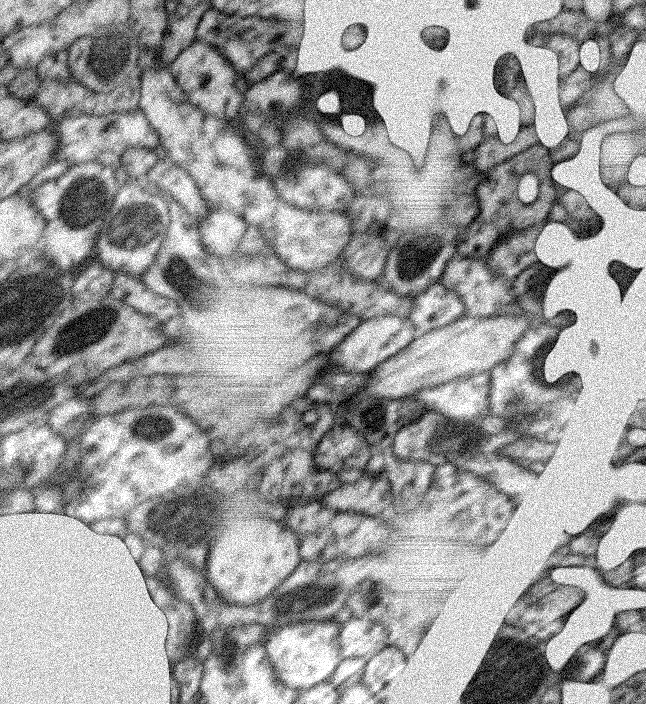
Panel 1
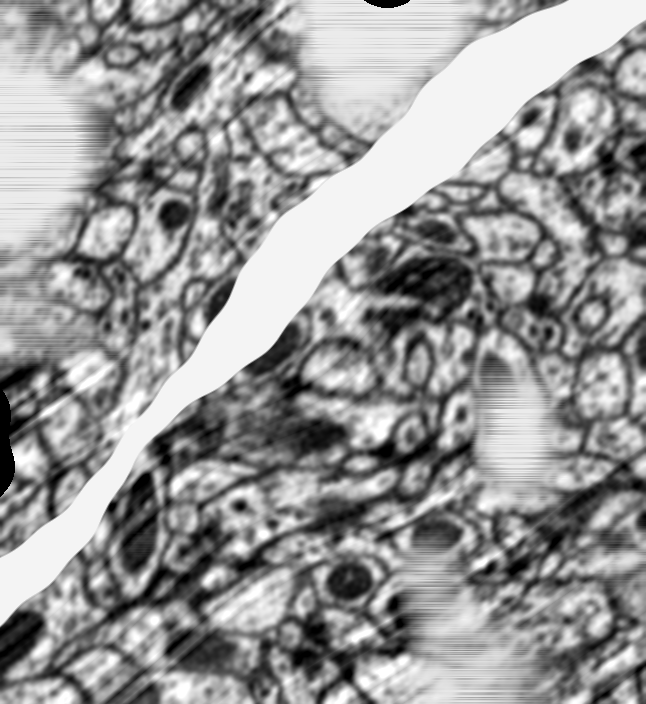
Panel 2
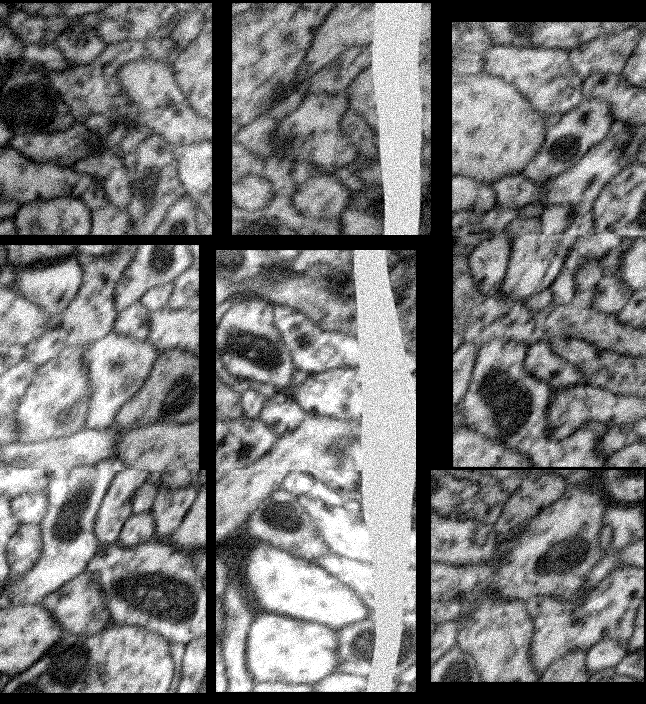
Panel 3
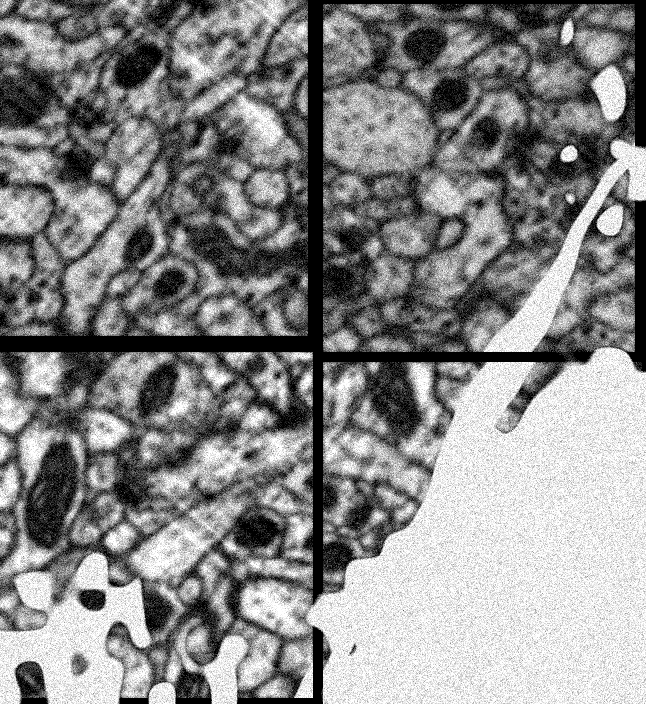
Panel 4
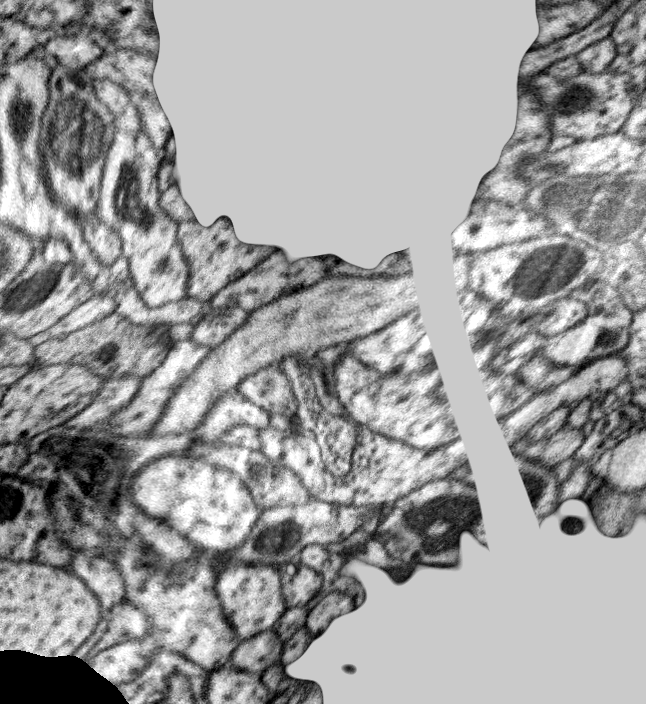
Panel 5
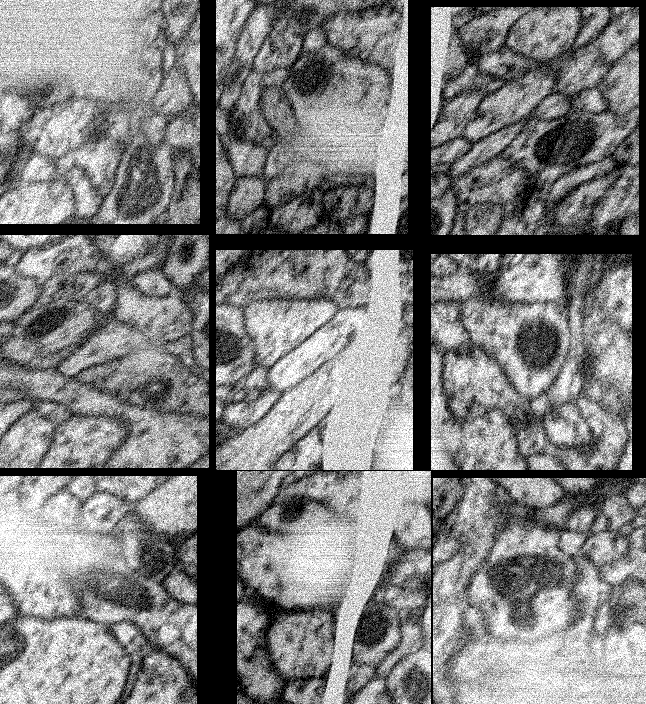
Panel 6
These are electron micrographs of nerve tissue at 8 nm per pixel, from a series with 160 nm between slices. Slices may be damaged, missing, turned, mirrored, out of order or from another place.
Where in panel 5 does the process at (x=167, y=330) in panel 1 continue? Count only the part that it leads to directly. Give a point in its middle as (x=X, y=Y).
(x=108, y=248)

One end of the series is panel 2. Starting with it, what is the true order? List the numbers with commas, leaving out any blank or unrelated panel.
2, 4, 3, 6, 5, 1

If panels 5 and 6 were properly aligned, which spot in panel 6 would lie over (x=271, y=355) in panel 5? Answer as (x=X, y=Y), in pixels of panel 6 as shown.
(x=308, y=421)

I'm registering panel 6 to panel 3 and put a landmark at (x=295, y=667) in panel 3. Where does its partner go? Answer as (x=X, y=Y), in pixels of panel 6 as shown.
(x=302, y=662)

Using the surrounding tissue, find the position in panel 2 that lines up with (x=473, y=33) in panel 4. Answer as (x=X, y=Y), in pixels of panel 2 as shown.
(x=488, y=10)

